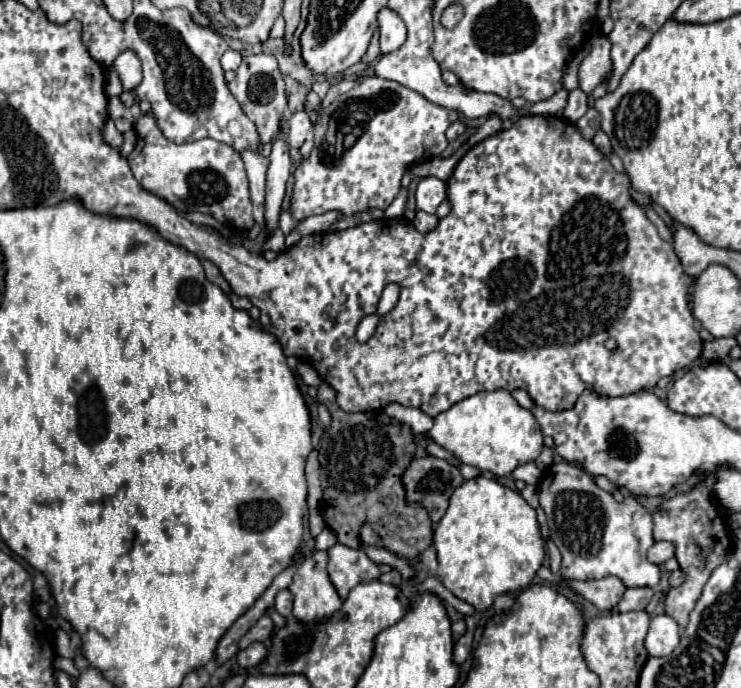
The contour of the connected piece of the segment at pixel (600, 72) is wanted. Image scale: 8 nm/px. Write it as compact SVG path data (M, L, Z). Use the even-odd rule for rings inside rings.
M595 31L591 35L591 51L589 55L581 61L579 67L579 87L589 95L603 79L605 75L611 71L611 43L609 39Z

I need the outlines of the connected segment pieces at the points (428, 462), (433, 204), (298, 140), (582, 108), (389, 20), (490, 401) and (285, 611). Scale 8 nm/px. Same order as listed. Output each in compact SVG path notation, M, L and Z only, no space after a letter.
M433 455L413 459L411 467L403 475L407 499L419 501L429 511L433 523L445 515L451 491L461 487L463 481L465 479L457 467Z
M425 177L415 191L417 209L425 213L435 213L437 207L447 199L447 185L437 177Z
M305 111L295 113L295 115L291 117L291 125L289 125L289 145L291 145L293 149L299 149L299 147L305 143L305 139L307 139L311 127L313 127L313 125L311 125L311 119L309 119L309 115L307 115Z
M573 89L569 91L569 97L567 97L567 107L563 109L563 117L567 117L569 121L577 121L585 115L585 111L589 109L589 103L587 103L587 95L581 91L581 89Z
M381 9L379 13L379 33L381 33L381 53L387 55L391 51L397 51L407 41L407 27L389 9Z
M505 389L475 393L433 419L431 439L451 451L461 463L489 471L497 477L511 475L519 465L535 461L543 449L543 435L531 411L517 405Z
M283 589L277 593L275 597L275 609L283 615L283 617L289 617L291 611L293 611L293 595L289 589Z

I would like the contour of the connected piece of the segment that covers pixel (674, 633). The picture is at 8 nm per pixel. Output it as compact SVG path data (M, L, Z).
M665 615L651 617L649 633L645 637L645 647L651 657L671 655L671 651L679 645L679 625Z

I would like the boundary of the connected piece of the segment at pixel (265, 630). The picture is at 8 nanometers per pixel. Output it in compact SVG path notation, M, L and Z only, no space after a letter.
M263 615L263 617L239 639L239 649L245 649L247 645L251 645L251 643L255 643L255 641L265 641L265 639L271 635L271 631L273 631L273 621L271 621L267 615Z

